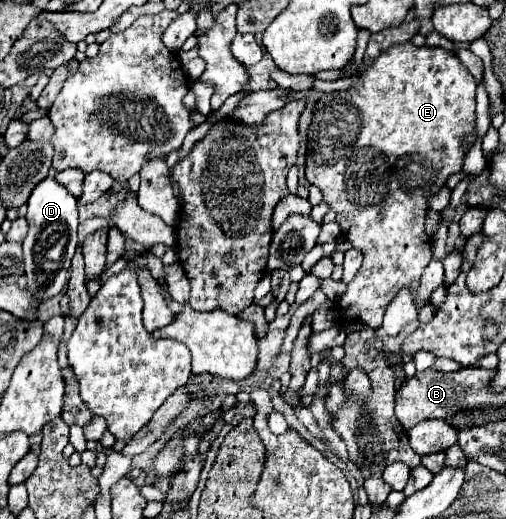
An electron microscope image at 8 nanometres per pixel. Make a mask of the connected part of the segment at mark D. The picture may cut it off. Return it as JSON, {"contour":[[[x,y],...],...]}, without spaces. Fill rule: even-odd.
{"contour":[[[46,177],[46,181],[40,181],[34,187],[28,199],[26,219],[30,223],[28,237],[24,239],[24,265],[26,265],[26,279],[28,279],[26,289],[32,293],[36,303],[44,303],[60,295],[68,281],[70,261],[78,245],[76,199],[70,193],[66,193],[66,189],[62,189],[62,185],[58,185],[56,179]]]}

